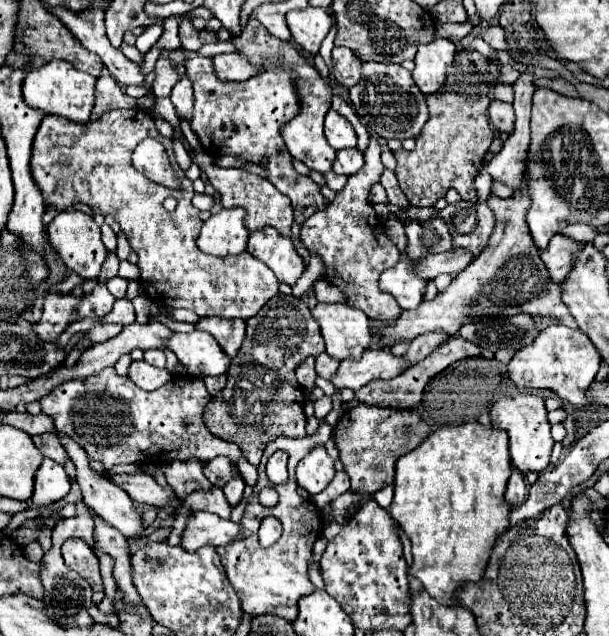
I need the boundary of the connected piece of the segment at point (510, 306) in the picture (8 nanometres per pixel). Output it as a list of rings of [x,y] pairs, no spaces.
[[[527,172],[523,174],[523,182],[521,186],[513,192],[511,198],[501,200],[497,196],[491,196],[487,200],[489,208],[493,210],[497,222],[497,228],[489,240],[489,246],[481,252],[481,256],[477,256],[477,260],[473,260],[463,272],[459,272],[453,282],[447,286],[447,290],[439,292],[433,300],[423,300],[415,310],[403,310],[399,314],[399,318],[393,324],[383,324],[377,330],[377,336],[381,338],[381,348],[391,348],[393,344],[401,342],[401,340],[413,340],[425,332],[445,332],[449,336],[457,336],[459,328],[463,324],[463,318],[489,318],[489,316],[513,316],[513,312],[529,312],[529,314],[539,314],[539,316],[547,316],[553,320],[559,320],[561,324],[569,326],[569,328],[577,328],[577,322],[573,320],[573,316],[569,316],[569,310],[565,308],[565,304],[561,302],[561,286],[553,284],[549,280],[549,272],[547,268],[541,264],[539,258],[539,250],[533,244],[531,232],[527,228],[525,222],[525,214],[531,206],[529,200],[529,190],[527,190]]]

